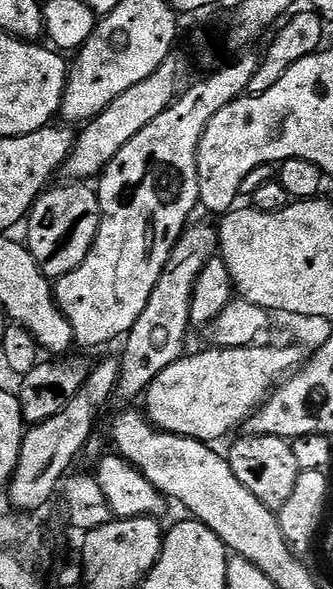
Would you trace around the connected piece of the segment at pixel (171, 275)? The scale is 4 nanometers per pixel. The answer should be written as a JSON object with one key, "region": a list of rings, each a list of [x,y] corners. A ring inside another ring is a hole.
{"region":[[[214,223],[194,224],[183,229],[183,235],[169,254],[169,262],[165,262],[165,270],[161,270],[161,278],[157,278],[157,286],[153,286],[153,294],[149,294],[149,302],[145,302],[145,310],[141,310],[141,318],[133,322],[125,337],[127,345],[121,351],[121,374],[114,395],[116,401],[135,400],[138,396],[140,399],[161,370],[173,366],[173,362],[185,355],[186,348],[183,347],[187,344],[187,331],[193,328],[193,290],[201,270],[205,270],[219,246],[219,233]]]}

